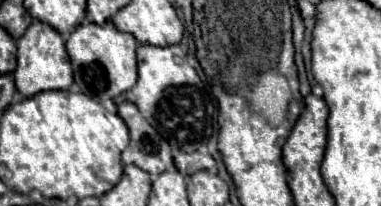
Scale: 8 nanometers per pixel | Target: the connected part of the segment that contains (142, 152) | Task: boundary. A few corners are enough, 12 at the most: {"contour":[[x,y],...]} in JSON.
{"contour":[[134,103],[118,115],[130,129],[122,163],[160,175],[172,163],[170,145]]}

